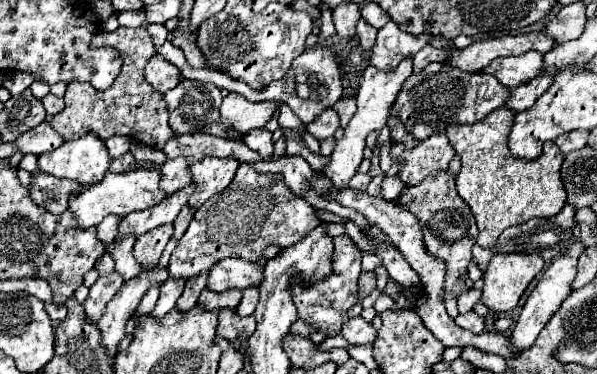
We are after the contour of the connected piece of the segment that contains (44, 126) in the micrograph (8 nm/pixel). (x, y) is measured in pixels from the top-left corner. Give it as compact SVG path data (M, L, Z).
M43 121L39 127L33 127L31 131L23 133L17 143L19 143L21 153L41 155L41 153L53 151L55 147L61 147L63 141L65 139L47 121Z

